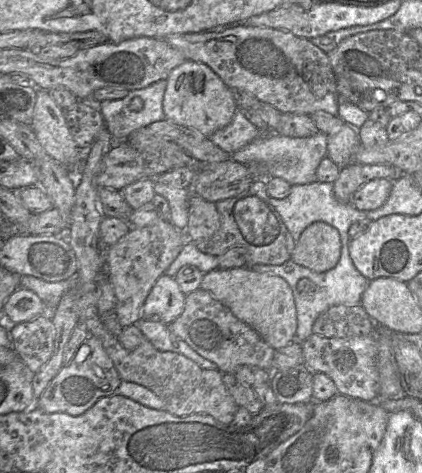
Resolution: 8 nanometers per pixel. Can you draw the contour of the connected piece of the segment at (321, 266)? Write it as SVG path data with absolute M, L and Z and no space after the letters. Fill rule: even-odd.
M317 221L310 224L295 242L291 259L314 272L326 272L337 264L341 239L333 226Z

